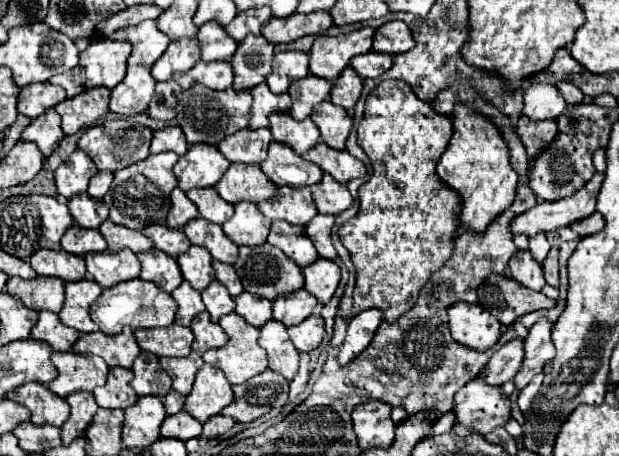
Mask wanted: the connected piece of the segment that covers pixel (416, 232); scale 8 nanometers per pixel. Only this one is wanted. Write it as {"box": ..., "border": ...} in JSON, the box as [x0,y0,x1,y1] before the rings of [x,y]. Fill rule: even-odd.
{"box":[338,79,458,323],"border":[[[384,79],[368,95],[364,119],[358,125],[358,143],[370,157],[374,173],[360,191],[360,211],[356,217],[346,221],[338,235],[344,247],[352,255],[356,267],[356,289],[352,313],[364,309],[380,309],[384,321],[394,323],[402,317],[418,299],[420,289],[438,271],[454,251],[456,231],[458,231],[458,195],[452,187],[446,187],[436,175],[438,157],[444,153],[452,135],[452,119],[448,115],[436,113],[430,103],[418,99],[406,81]]]}

